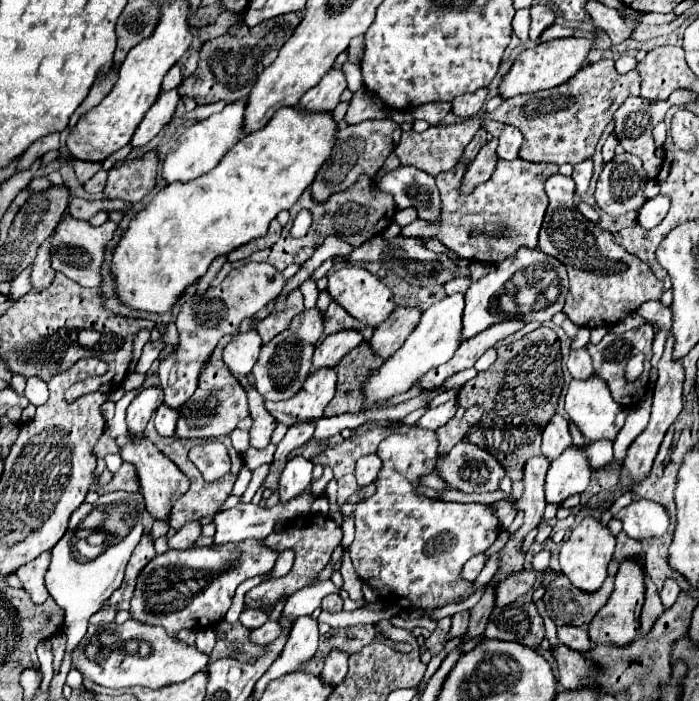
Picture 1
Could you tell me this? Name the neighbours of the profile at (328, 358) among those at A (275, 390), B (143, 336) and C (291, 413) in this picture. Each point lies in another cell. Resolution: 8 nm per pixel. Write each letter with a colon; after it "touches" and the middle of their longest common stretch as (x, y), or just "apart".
A: touches (312, 357)
B: apart
C: touches (322, 367)

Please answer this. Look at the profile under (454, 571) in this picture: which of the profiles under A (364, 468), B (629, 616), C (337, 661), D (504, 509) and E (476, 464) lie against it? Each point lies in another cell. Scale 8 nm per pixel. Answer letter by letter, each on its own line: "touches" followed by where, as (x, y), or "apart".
A: touches (380, 467)
B: apart
C: apart
D: touches (497, 516)
E: touches (435, 463)

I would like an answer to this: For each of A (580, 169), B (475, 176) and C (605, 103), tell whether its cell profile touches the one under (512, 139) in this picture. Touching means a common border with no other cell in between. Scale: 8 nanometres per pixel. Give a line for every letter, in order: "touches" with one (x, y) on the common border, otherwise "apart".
A: apart
B: touches (496, 148)
C: touches (521, 133)

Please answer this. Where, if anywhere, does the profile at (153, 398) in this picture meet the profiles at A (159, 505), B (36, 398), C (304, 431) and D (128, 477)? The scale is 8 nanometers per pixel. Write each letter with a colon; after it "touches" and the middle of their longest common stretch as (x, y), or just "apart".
A: touches (134, 435)
B: apart
C: apart
D: apart

